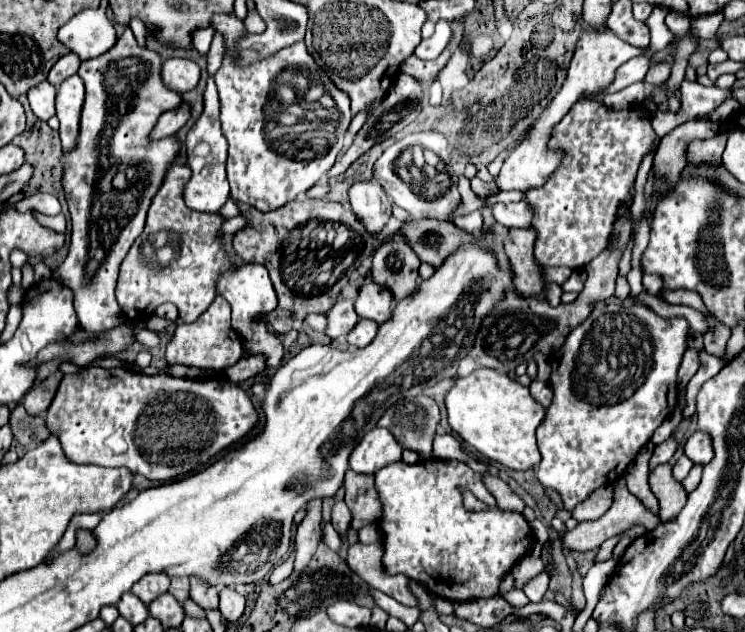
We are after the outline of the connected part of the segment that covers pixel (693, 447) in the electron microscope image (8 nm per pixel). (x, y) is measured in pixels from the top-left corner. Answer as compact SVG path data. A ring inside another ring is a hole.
M693 433L685 443L685 455L693 461L693 465L707 465L713 459L713 447L707 433Z

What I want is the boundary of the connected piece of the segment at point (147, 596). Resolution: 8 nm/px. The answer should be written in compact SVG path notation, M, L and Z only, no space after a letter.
M147 573L145 577L139 579L139 583L133 585L131 593L135 593L143 603L151 603L153 599L157 599L159 595L163 595L169 589L169 575L163 573Z

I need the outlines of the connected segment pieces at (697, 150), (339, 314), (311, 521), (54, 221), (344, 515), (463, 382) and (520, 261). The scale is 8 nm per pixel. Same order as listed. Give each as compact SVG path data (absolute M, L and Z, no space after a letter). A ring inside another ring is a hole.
M723 129L711 139L691 141L687 145L687 163L693 167L701 167L701 165L719 167L721 165L721 153L725 149L725 139L727 139L727 133Z
M339 299L333 309L327 315L329 323L327 323L327 335L331 339L337 339L341 335L347 335L359 321L359 315L355 313L353 301L351 299Z
M321 499L307 503L307 515L297 525L295 533L295 571L301 571L313 557L321 541Z
M35 211L34 214L42 226L48 227L58 233L66 232L66 219L62 213L56 216L47 216L38 211Z
M335 501L333 505L333 511L331 511L331 523L335 527L337 533L345 533L351 525L351 513L345 505L345 501Z
M477 369L469 377L455 381L445 397L445 405L451 429L485 457L515 471L527 471L539 465L541 453L535 443L535 431L543 423L547 409L531 397L529 387L493 369Z
M529 227L529 229L509 229L503 241L507 261L511 263L513 269L513 285L525 297L543 293L545 283L551 281L563 285L573 273L567 267L539 267L533 259L535 239L537 233Z

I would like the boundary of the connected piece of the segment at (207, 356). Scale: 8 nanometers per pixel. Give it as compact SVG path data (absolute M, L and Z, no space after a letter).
M221 295L209 305L209 309L195 323L179 323L165 351L165 359L169 365L181 363L215 371L235 365L241 359L241 355L243 355L243 345L239 341L239 335L231 327L231 307Z

